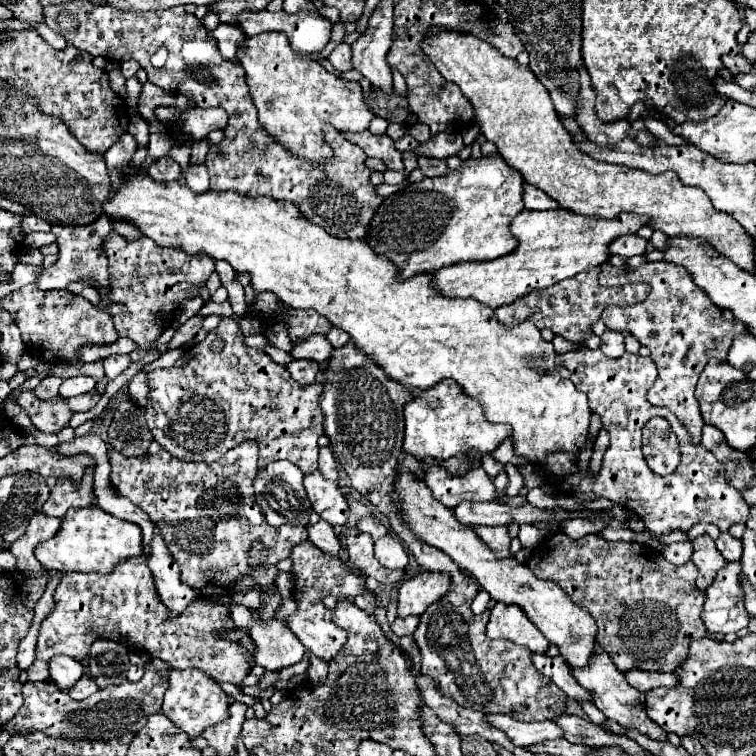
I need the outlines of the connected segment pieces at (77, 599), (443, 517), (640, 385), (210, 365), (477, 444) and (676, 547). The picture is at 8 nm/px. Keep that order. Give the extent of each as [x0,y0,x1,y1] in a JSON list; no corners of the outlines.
[[28,557,246,685],[394,473,596,667],[538,347,748,535],[146,317,324,473],[404,379,512,459],[662,541,692,565]]

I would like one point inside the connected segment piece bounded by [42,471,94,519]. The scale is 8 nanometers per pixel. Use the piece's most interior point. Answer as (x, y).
(63, 496)

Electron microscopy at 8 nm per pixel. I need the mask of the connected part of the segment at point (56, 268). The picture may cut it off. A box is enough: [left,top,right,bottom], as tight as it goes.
[36,215,110,289]

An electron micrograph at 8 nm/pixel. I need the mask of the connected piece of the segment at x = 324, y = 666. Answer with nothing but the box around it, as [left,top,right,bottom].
[306,653,328,683]

